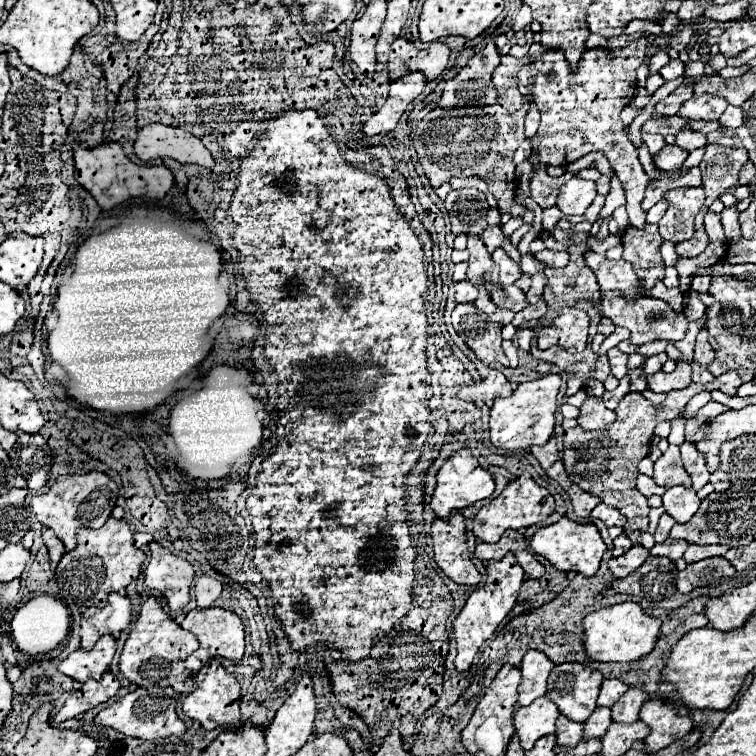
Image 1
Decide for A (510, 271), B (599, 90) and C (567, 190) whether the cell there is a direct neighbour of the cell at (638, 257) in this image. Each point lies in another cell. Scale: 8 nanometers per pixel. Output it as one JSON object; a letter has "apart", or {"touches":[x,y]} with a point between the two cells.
{"A":"apart","B":{"touches":[636,226]},"C":"apart"}

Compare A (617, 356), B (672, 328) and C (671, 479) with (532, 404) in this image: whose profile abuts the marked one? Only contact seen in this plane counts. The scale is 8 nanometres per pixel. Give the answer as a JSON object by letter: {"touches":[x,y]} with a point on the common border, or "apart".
{"A":"apart","B":"apart","C":"apart"}

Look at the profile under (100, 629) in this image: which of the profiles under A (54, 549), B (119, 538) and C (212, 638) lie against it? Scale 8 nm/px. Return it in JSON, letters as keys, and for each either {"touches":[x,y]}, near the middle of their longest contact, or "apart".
{"A":"apart","B":{"touches":[106,602]},"C":"apart"}

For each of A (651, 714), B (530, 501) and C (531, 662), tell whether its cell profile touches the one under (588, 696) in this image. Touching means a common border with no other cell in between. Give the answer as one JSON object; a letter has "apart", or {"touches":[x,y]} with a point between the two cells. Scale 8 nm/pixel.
{"A":"apart","B":"apart","C":{"touches":[547,680]}}

